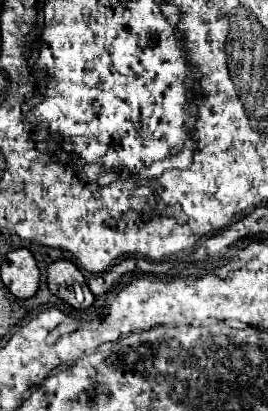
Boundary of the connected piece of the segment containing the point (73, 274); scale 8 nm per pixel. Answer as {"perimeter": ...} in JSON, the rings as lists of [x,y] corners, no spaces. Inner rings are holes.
{"perimeter":[[[59,259],[59,261],[53,261],[49,267],[47,267],[47,285],[49,285],[49,291],[57,297],[61,297],[63,301],[67,301],[71,307],[75,309],[87,309],[91,303],[93,303],[93,293],[87,289],[87,283],[85,283],[85,277],[81,275],[81,271],[71,263],[71,261],[65,261],[65,259]],[[73,281],[79,281],[81,287],[83,287],[83,293],[85,293],[85,301],[79,303],[75,299],[75,293],[73,293]]]}

